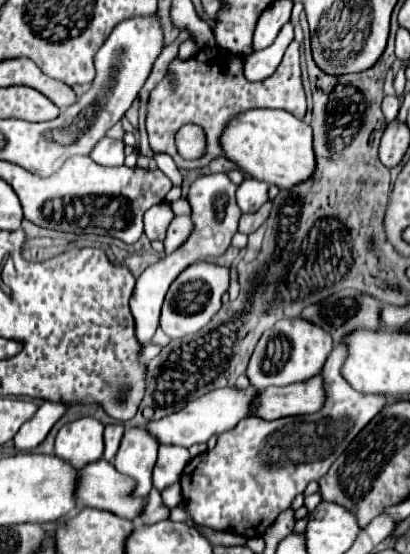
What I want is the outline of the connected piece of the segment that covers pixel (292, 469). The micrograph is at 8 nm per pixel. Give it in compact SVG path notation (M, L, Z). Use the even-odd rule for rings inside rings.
M345 340L333 346L321 370L321 374L331 374L331 394L319 412L277 420L243 418L233 430L219 434L213 450L195 456L185 466L181 476L183 500L197 524L235 532L245 538L263 536L311 480L327 474L337 456L387 402L385 396L355 392L341 376L343 362Z

